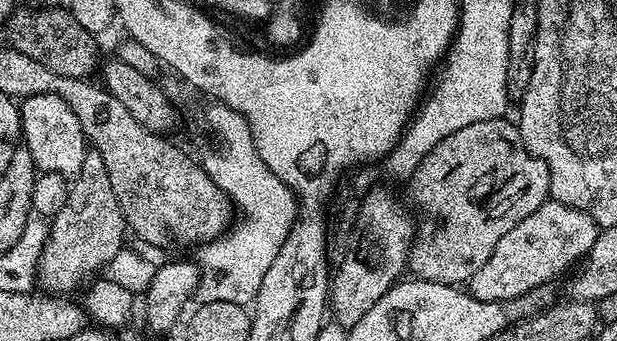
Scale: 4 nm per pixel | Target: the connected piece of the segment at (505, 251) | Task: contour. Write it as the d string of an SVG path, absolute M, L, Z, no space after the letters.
M548 198L529 218L525 218L509 234L505 234L503 240L497 242L493 254L489 254L489 262L477 270L469 281L469 292L479 299L480 296L487 296L483 292L483 284L491 284L495 292L491 296L496 296L498 300L503 300L503 292L511 288L511 284L531 284L534 288L540 287L540 282L535 278L535 260L539 260L539 268L543 268L543 260L555 252L555 265L563 266L566 260L578 261L587 255L583 248L583 236L594 236L598 238L600 227L585 214L576 208L565 206L559 200Z

